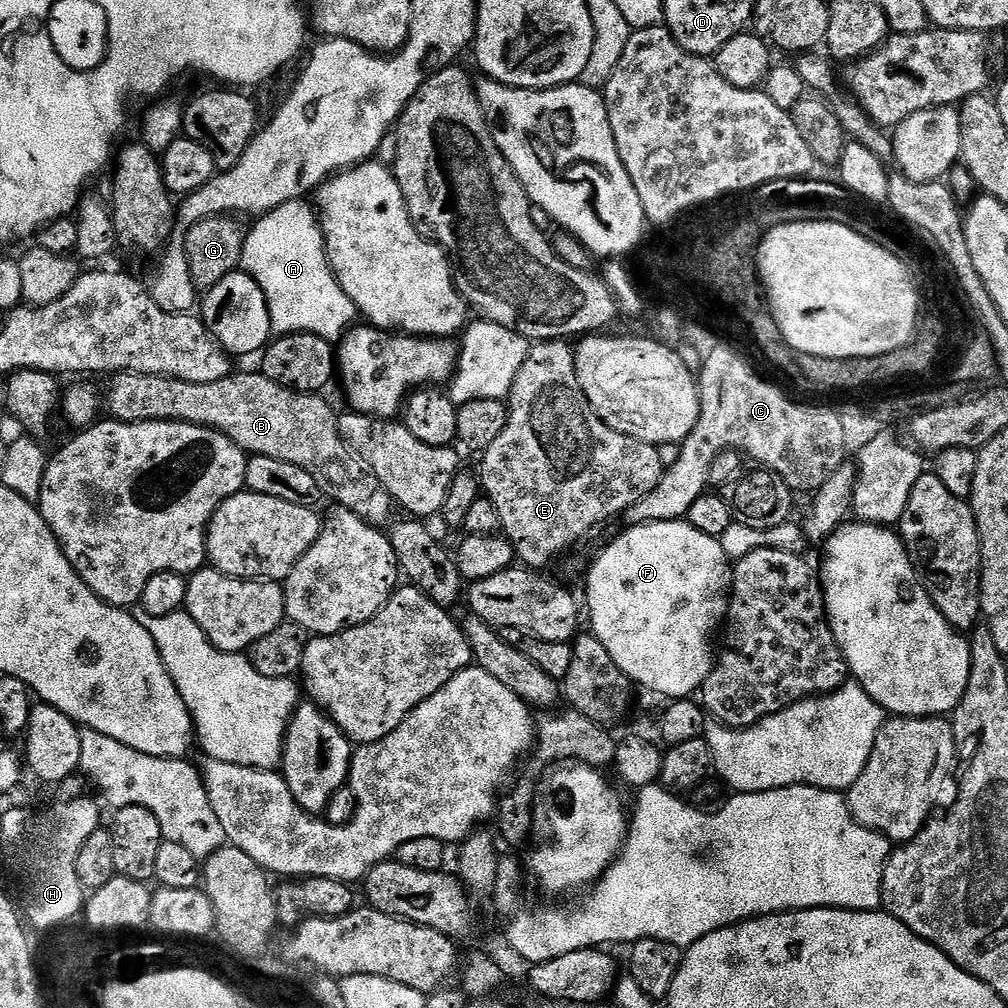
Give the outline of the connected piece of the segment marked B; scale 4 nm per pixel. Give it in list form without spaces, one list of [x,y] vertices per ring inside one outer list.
[[[259,371],[240,372],[227,376],[222,382],[195,384],[185,380],[175,380],[169,376],[147,376],[122,372],[111,377],[112,385],[106,392],[106,408],[111,419],[121,420],[124,424],[145,424],[151,420],[166,420],[173,424],[197,424],[199,428],[214,428],[226,438],[230,438],[246,454],[278,458],[282,462],[290,462],[294,466],[302,466],[310,474],[314,474],[314,482],[324,492],[325,497],[333,505],[358,514],[368,524],[383,525],[383,520],[394,509],[392,495],[378,482],[378,474],[366,466],[363,458],[356,453],[342,438],[338,412],[335,412],[320,394],[295,392],[292,388],[278,386],[270,378]]]

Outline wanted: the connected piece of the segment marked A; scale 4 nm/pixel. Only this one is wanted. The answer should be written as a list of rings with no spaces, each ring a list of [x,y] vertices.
[[[307,199],[291,200],[259,217],[252,232],[250,228],[244,237],[240,268],[258,282],[268,303],[273,333],[309,332],[339,342],[357,323],[358,313],[336,281],[328,263],[322,221],[317,209],[308,203]]]

